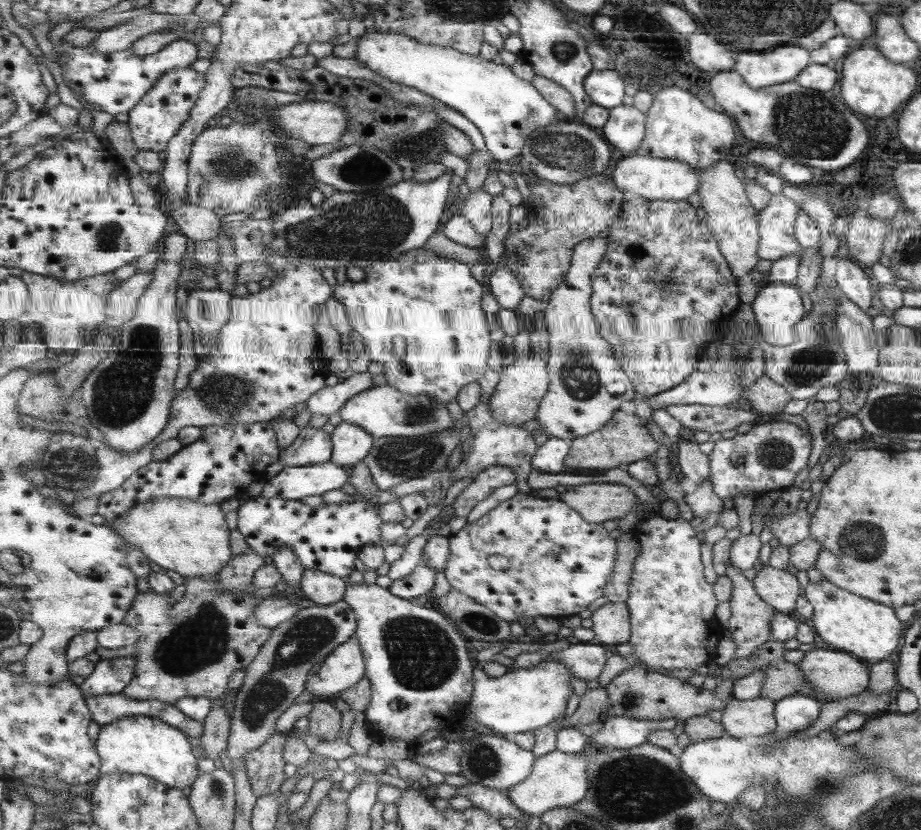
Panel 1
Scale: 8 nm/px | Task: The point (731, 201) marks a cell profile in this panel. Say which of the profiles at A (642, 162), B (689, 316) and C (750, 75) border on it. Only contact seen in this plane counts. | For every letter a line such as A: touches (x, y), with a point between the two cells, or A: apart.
A: touches (700, 180)
B: touches (720, 248)
C: apart

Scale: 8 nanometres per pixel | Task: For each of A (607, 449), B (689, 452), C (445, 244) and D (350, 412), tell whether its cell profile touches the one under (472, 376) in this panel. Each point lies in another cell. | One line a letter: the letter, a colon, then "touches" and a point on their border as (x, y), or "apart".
A: apart
B: apart
C: touches (446, 257)
D: touches (416, 395)

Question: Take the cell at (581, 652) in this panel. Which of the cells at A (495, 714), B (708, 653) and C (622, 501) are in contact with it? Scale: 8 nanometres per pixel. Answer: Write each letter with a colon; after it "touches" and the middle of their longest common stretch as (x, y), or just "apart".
A: touches (563, 663)
B: touches (602, 668)
C: apart

